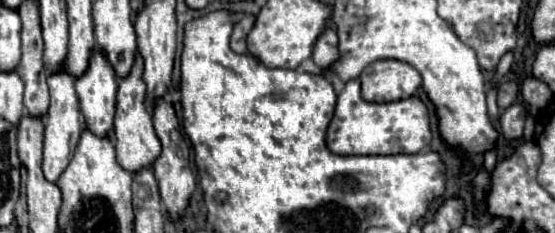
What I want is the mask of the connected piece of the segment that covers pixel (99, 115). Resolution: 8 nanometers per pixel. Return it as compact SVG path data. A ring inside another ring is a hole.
M95 51L89 69L75 81L75 91L85 127L97 137L107 137L113 131L117 79L101 51Z

